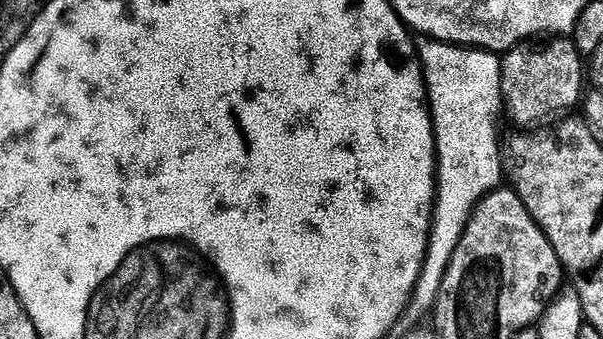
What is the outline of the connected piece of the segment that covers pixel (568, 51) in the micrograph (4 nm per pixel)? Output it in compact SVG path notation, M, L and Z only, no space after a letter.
M553 38L542 48L518 46L510 48L501 56L502 98L504 111L521 130L537 126L540 120L552 121L560 117L568 108L582 103L581 56L569 38Z

